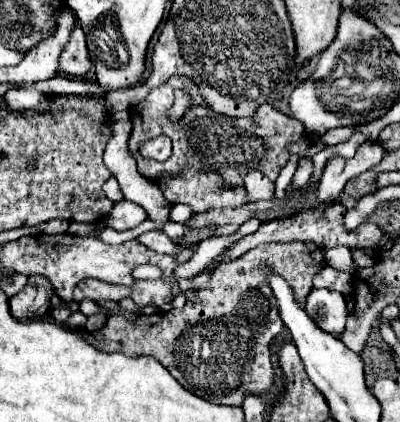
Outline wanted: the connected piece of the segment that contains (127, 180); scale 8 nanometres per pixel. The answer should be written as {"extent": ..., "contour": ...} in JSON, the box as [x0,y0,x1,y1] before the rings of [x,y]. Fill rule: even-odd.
{"extent":[104,111,170,223],"contour":[[[122,111],[122,113],[114,113],[114,123],[112,123],[112,139],[108,141],[106,145],[106,151],[104,151],[104,163],[106,167],[114,173],[114,177],[118,179],[120,183],[120,189],[124,193],[124,199],[132,201],[132,203],[138,203],[142,205],[146,211],[148,211],[148,217],[152,221],[158,221],[158,223],[166,223],[168,221],[168,213],[170,213],[170,205],[166,203],[160,187],[156,183],[150,183],[146,177],[142,177],[136,169],[136,159],[130,155],[130,149],[128,149],[128,139],[130,139],[130,133],[132,133],[132,119],[128,115],[128,111]]]}

